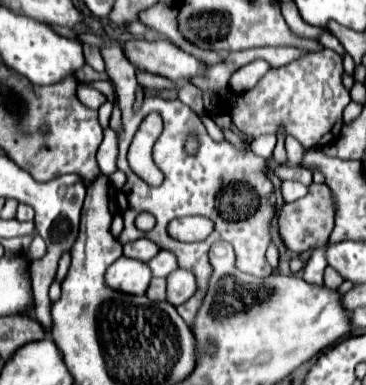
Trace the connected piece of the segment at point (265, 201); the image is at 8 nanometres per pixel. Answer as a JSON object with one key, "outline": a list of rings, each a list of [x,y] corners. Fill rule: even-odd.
{"outline":[[[112,40],[112,46],[102,48],[102,56],[106,62],[108,76],[116,86],[116,104],[122,110],[122,132],[118,134],[118,150],[120,152],[118,152],[116,166],[118,166],[118,170],[122,170],[126,174],[126,184],[122,190],[116,192],[116,204],[118,204],[118,210],[124,218],[124,230],[118,240],[122,244],[126,244],[126,242],[146,236],[146,238],[154,240],[162,250],[174,252],[178,256],[180,268],[188,268],[196,274],[196,280],[198,280],[196,294],[188,302],[184,302],[182,306],[176,308],[178,314],[182,316],[182,320],[190,328],[194,328],[194,318],[196,318],[198,306],[202,306],[202,298],[206,296],[208,282],[212,276],[212,266],[208,262],[208,250],[214,242],[226,240],[234,246],[238,270],[252,274],[256,278],[272,274],[272,266],[266,260],[266,248],[272,240],[270,232],[272,232],[272,220],[276,216],[276,196],[274,196],[274,184],[266,176],[266,160],[252,152],[248,140],[242,142],[242,148],[236,148],[228,140],[222,140],[222,142],[212,140],[210,134],[206,132],[204,124],[200,122],[200,118],[180,100],[164,100],[158,96],[146,96],[140,110],[134,110],[134,102],[136,102],[134,72],[136,72],[136,68],[128,62],[128,58],[124,56],[124,52],[116,40]],[[150,112],[160,112],[162,120],[164,120],[164,132],[160,134],[160,138],[156,140],[156,146],[154,146],[154,162],[164,174],[164,182],[158,188],[152,188],[146,182],[142,182],[130,170],[130,166],[126,162],[126,154],[128,154],[128,146],[132,142],[132,136],[134,136],[136,128],[140,126],[140,122],[144,120],[144,116],[148,116]],[[188,132],[198,134],[198,140],[200,140],[198,156],[186,156],[186,152],[184,152],[184,140],[186,140]],[[140,212],[150,212],[156,218],[156,226],[150,232],[142,232],[136,228],[134,218]],[[182,216],[206,216],[214,222],[214,232],[206,240],[192,242],[192,244],[184,244],[184,242],[170,238],[166,232],[168,222],[174,218],[182,218]]]}

